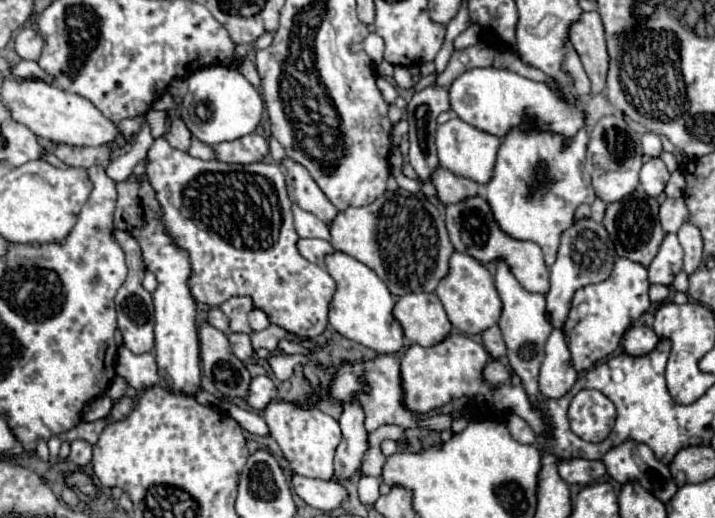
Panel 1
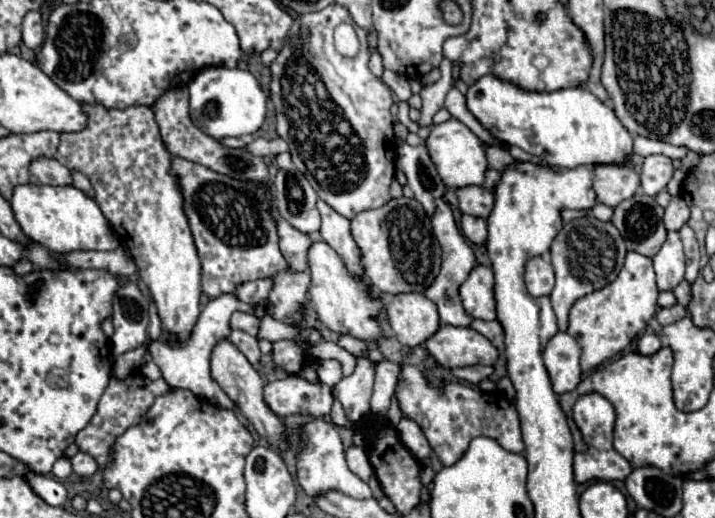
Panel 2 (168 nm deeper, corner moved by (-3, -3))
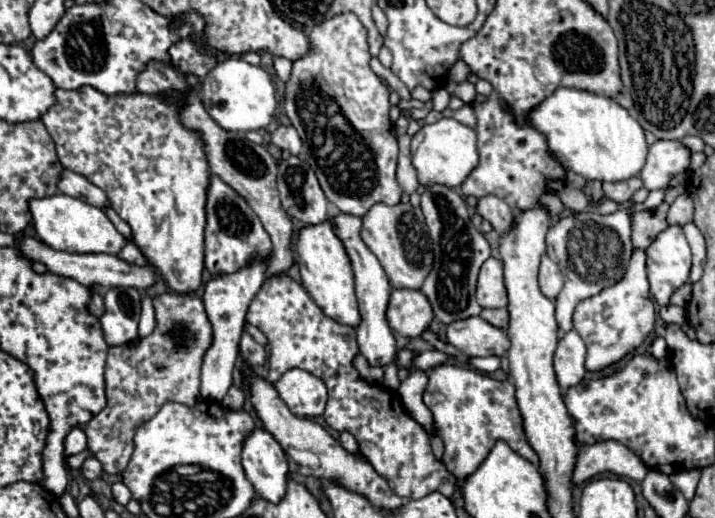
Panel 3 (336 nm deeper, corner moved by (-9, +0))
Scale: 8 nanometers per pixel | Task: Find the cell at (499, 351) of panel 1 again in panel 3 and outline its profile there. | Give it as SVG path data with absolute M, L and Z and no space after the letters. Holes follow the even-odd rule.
M485 308L479 316L487 322L491 322L493 326L499 326L501 330L507 330L507 324L509 324L507 308Z

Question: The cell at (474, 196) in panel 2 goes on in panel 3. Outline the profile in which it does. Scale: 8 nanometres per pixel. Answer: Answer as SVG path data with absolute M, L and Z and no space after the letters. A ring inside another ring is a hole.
M497 196L481 198L477 204L477 214L489 220L499 234L507 234L515 226L515 212Z

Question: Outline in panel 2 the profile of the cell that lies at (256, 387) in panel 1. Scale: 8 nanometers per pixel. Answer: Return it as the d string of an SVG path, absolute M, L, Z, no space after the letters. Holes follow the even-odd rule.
M299 375L267 383L263 395L265 403L275 415L309 413L313 417L323 417L329 415L333 407L333 395L329 385L309 383Z

